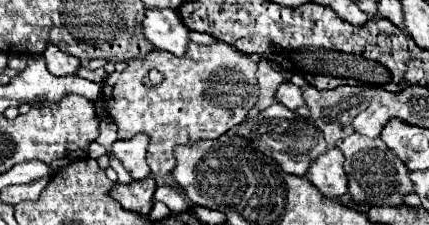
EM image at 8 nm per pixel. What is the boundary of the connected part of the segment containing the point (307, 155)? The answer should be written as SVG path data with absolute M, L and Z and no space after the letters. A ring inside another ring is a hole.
M277 103L271 105L269 109L265 109L263 113L255 113L249 115L241 125L239 125L239 135L247 137L249 141L255 141L255 147L261 153L267 153L267 157L275 159L285 173L293 173L293 175L305 175L309 165L321 155L325 153L329 147L323 139L323 133L319 133L319 129L315 129L311 119L303 119L297 113L289 111L285 105Z

